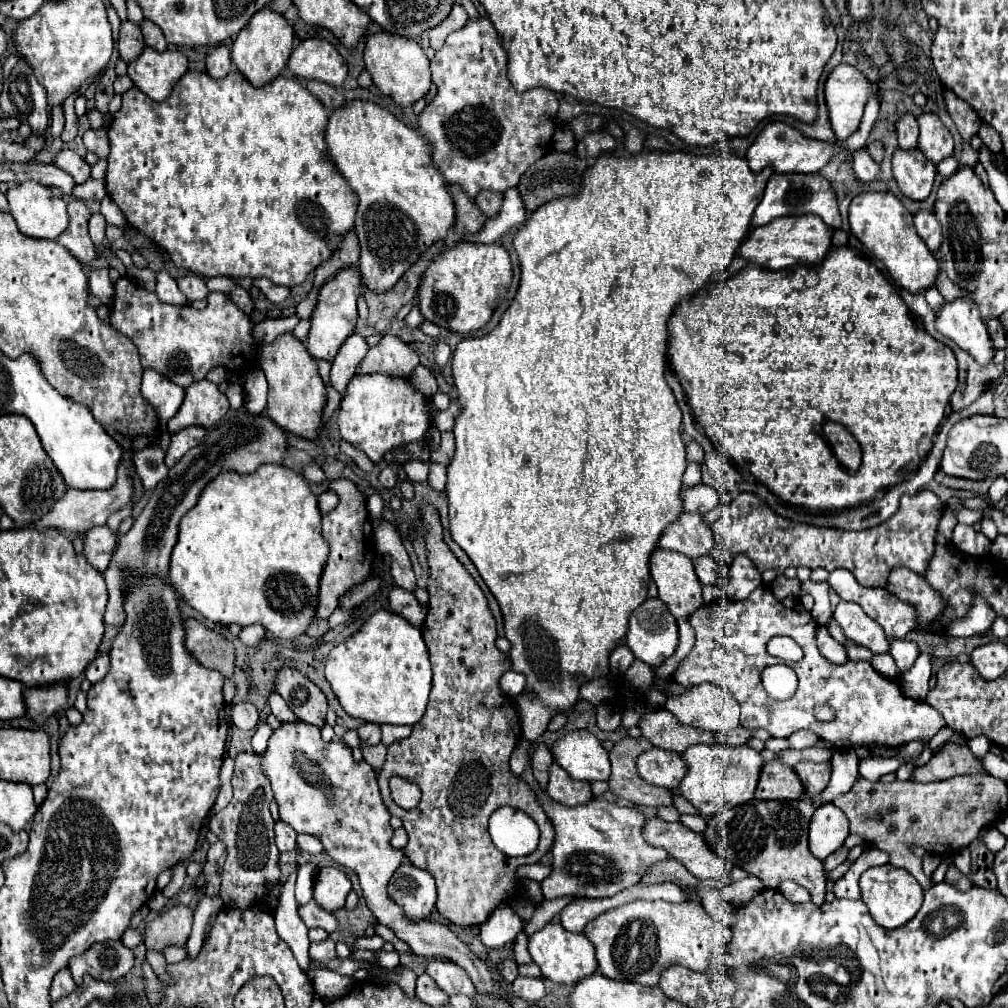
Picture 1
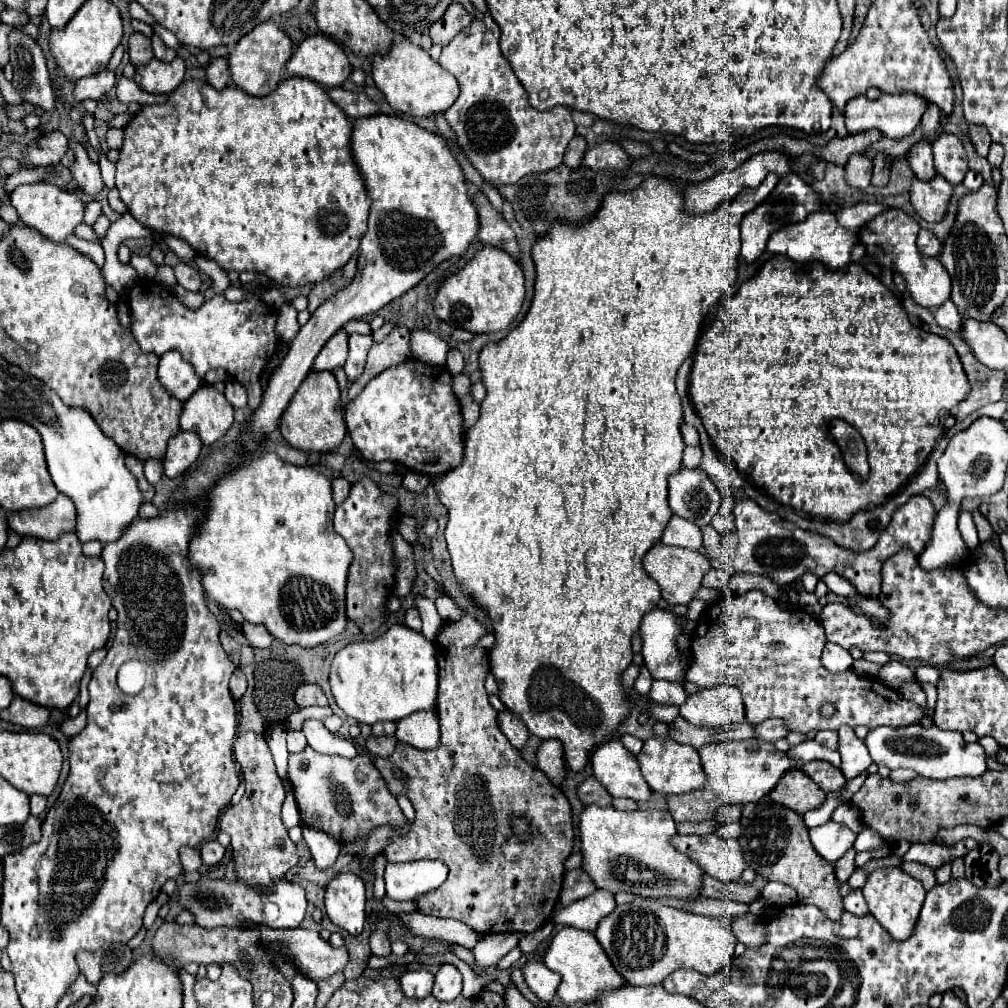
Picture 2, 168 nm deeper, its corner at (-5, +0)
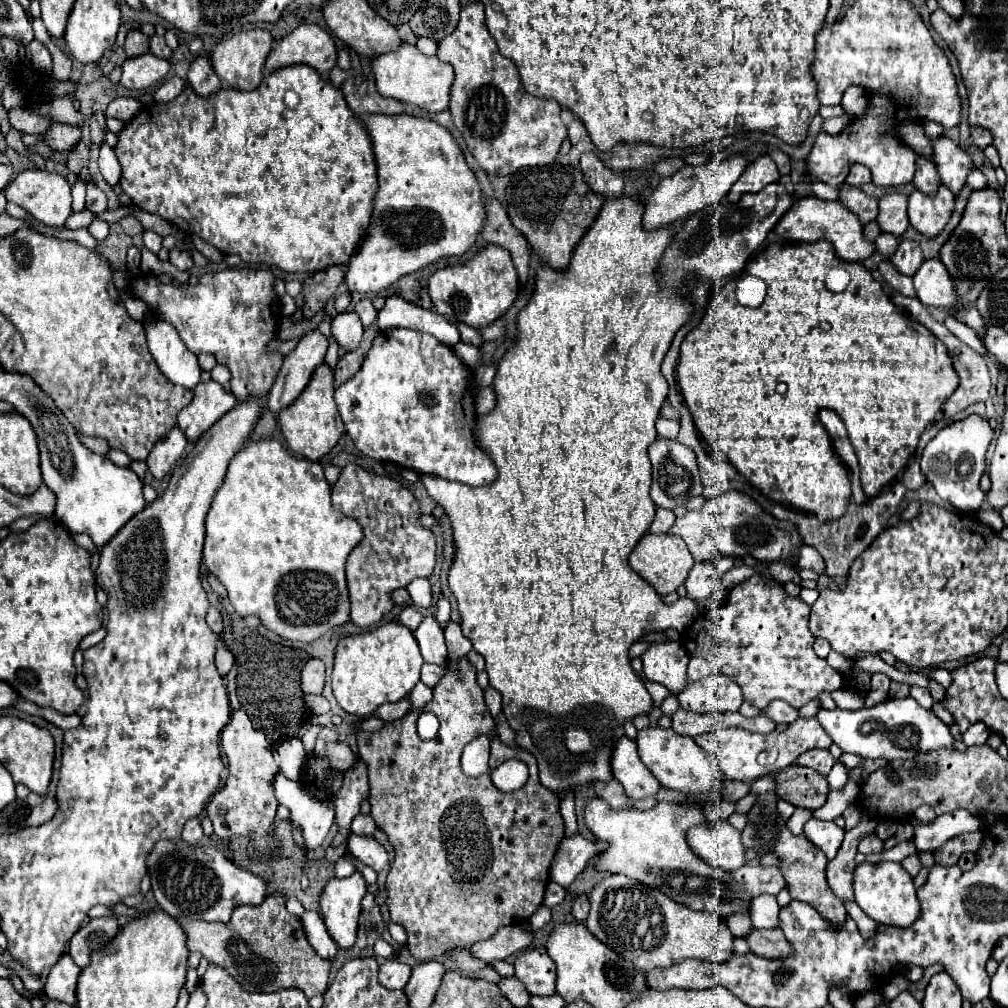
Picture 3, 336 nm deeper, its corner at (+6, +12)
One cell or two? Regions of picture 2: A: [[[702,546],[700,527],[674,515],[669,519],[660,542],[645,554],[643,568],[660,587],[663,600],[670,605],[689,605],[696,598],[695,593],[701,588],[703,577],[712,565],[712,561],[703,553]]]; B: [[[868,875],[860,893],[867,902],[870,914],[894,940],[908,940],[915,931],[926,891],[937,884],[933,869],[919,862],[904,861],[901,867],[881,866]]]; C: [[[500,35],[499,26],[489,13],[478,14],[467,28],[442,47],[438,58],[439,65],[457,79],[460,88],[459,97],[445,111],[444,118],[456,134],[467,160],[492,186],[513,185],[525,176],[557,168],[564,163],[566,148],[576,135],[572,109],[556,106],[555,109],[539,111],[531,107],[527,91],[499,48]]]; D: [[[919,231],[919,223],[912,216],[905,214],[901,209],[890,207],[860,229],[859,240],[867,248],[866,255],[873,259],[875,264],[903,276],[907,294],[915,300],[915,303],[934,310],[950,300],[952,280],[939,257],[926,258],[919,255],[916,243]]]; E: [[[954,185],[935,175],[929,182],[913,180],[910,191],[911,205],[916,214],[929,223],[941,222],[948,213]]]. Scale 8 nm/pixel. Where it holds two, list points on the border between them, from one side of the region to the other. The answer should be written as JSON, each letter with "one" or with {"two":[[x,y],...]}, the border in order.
{"A":{"two":[[660,541],[681,546],[701,550]]},"B":{"two":[[899,867],[908,875],[914,877],[926,890]]},"C":"one","D":"one","E":"one"}

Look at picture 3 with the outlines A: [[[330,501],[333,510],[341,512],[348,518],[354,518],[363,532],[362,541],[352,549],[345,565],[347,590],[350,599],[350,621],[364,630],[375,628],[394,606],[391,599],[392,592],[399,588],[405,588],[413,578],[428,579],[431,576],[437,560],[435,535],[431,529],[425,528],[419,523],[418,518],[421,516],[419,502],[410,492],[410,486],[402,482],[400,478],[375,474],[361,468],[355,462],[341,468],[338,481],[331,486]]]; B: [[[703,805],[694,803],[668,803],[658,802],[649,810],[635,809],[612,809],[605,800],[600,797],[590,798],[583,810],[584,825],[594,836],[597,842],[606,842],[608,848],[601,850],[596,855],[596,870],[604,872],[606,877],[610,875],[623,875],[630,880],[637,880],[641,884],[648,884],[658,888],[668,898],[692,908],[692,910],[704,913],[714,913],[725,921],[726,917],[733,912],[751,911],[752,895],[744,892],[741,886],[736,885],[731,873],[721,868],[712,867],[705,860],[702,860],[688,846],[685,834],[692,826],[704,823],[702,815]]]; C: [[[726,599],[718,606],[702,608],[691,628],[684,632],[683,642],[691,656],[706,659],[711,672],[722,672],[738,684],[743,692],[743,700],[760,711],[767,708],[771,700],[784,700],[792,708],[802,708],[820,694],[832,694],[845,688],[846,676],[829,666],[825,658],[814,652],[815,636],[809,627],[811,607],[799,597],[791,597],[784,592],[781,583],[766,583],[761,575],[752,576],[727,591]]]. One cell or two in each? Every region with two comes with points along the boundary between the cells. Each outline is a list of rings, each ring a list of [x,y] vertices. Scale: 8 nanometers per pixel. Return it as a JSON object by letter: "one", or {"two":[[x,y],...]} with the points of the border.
{"A":"one","B":"one","C":"one"}

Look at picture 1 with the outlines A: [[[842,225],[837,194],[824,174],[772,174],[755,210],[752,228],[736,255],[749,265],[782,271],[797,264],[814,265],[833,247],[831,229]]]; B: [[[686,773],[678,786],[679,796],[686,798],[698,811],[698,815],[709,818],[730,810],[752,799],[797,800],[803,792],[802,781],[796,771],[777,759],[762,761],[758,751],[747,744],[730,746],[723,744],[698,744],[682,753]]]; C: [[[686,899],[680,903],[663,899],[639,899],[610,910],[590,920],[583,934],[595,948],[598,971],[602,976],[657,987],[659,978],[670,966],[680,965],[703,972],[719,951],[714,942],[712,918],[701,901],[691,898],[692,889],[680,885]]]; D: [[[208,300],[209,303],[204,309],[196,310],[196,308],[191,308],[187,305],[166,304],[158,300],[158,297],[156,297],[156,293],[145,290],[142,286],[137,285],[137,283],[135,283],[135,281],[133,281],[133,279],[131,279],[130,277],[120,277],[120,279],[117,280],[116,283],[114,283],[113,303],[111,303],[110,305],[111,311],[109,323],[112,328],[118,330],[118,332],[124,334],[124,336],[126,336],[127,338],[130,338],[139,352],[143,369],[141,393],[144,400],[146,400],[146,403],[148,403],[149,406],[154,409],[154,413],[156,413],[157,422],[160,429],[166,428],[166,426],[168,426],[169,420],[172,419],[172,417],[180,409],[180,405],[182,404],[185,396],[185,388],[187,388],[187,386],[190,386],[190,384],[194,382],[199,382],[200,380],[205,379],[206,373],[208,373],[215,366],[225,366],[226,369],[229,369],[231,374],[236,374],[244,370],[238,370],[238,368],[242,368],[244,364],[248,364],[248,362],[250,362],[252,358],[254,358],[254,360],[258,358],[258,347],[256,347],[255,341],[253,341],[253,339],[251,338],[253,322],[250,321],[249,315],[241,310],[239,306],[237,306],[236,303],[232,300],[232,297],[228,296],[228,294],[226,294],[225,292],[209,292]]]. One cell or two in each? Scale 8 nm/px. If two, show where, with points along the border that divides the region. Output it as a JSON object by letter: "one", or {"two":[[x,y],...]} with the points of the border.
{"A":{"two":[[753,227],[768,223],[772,219],[783,215],[812,213],[831,228]]},"B":{"two":[[764,763],[758,773],[754,789],[755,798]]},"C":"one","D":{"two":[[143,371],[148,368],[156,370],[171,382],[184,388]]}}

